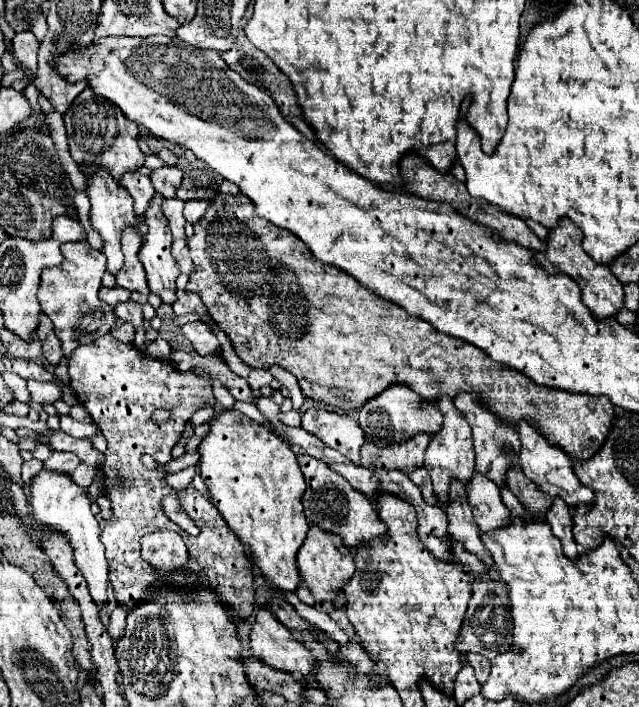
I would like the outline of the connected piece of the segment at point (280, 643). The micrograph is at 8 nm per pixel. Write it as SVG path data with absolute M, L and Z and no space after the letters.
M264 606L256 608L256 620L250 630L250 650L258 660L276 670L310 674L314 668L314 658L304 644Z

